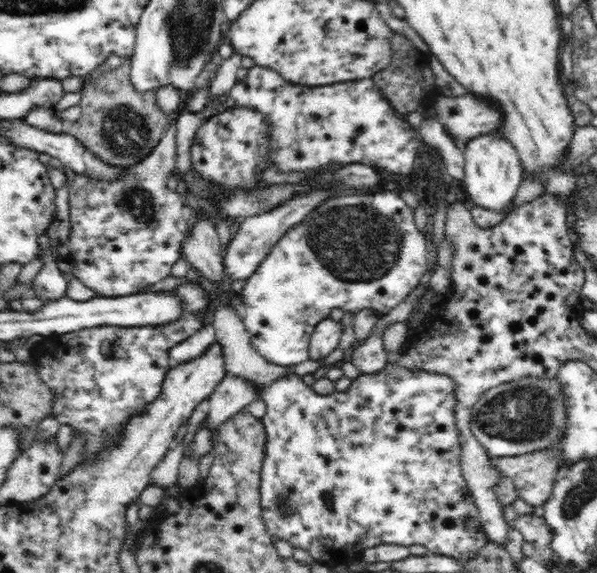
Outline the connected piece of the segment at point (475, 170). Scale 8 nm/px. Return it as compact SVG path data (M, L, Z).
M498 130L479 135L465 143L464 160L463 185L471 201L495 213L505 213L525 177L519 154L511 142L499 134Z

